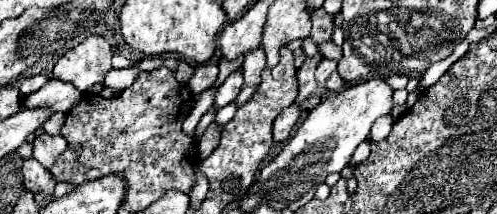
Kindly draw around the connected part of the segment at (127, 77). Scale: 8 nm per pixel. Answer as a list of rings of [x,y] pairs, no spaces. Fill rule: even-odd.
[[[131,64],[129,68],[123,68],[123,70],[111,70],[103,84],[115,90],[125,90],[135,82],[137,74],[139,74],[139,64]]]

